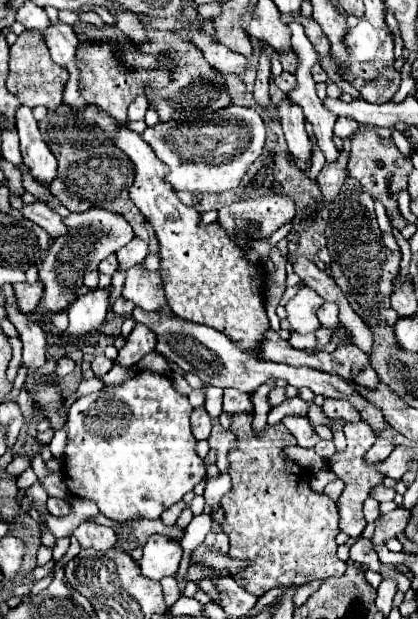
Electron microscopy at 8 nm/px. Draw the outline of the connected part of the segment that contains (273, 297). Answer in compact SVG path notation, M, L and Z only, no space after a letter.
M272 248L270 252L270 260L274 262L274 272L270 274L270 286L266 290L266 312L272 324L272 330L280 330L280 318L276 316L276 306L280 304L280 296L286 290L286 264L288 260L282 256L282 252L278 248Z

